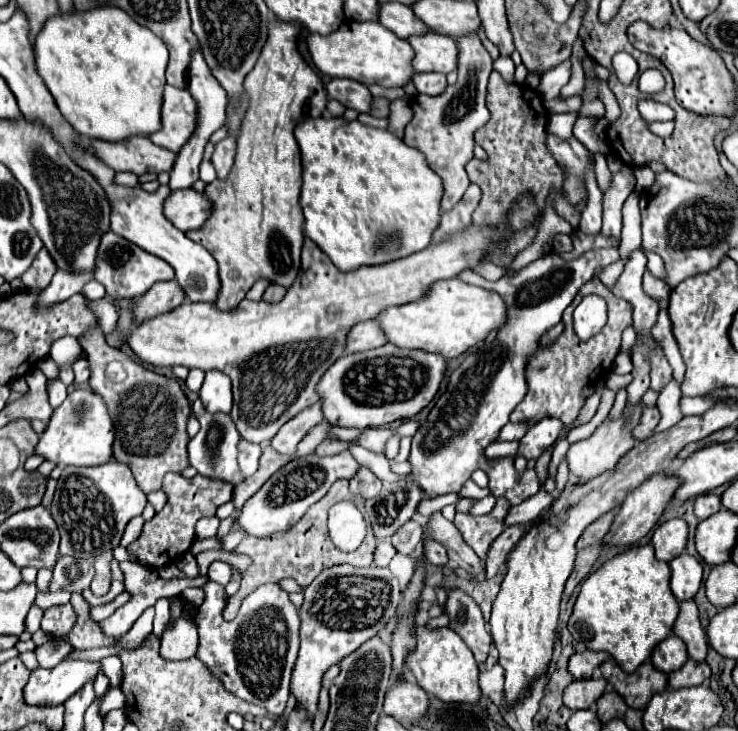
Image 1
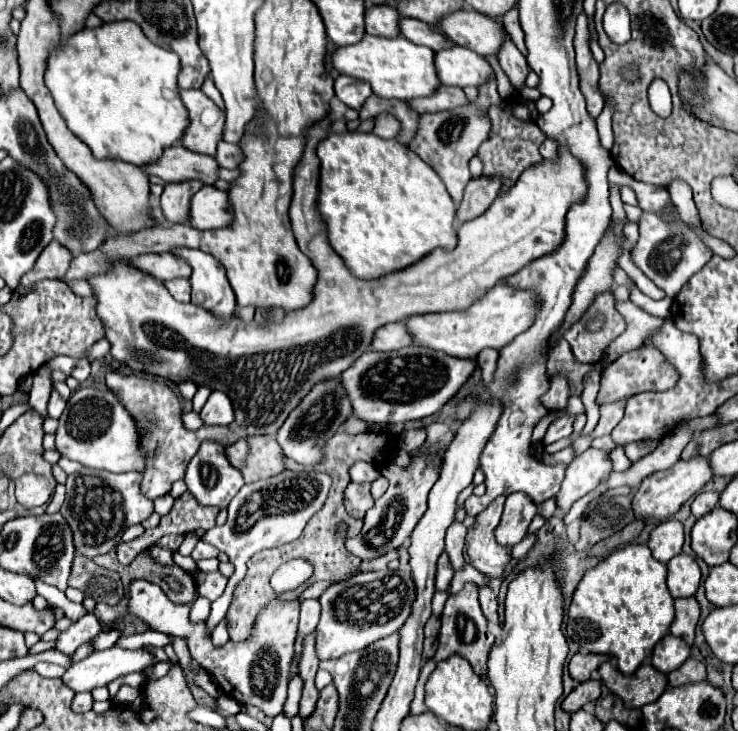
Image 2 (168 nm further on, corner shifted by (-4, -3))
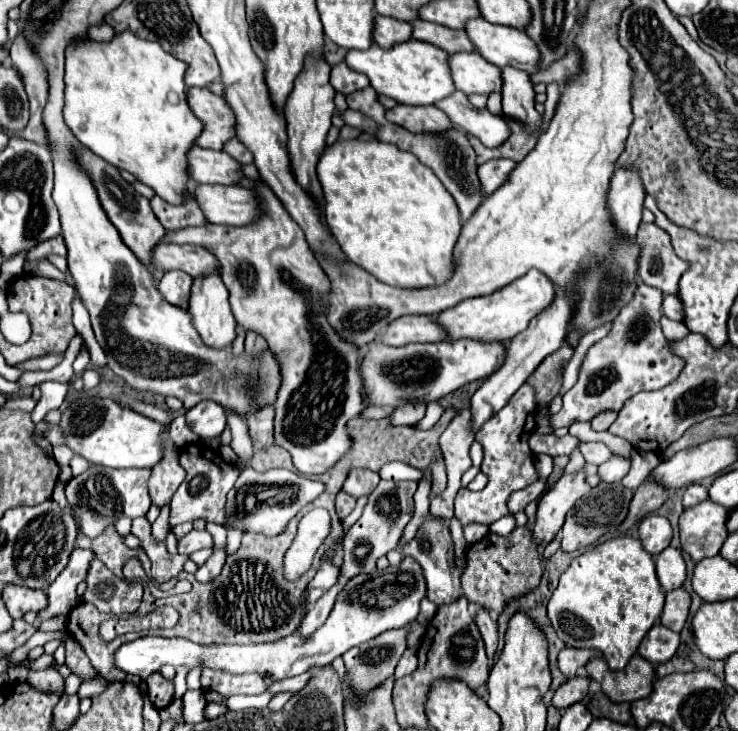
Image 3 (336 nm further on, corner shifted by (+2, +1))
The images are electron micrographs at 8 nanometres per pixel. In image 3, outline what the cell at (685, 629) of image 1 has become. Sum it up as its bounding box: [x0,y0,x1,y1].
[660,588,690,632]

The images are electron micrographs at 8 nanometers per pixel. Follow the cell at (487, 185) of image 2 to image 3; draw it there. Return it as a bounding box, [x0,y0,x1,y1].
[478,160,516,194]

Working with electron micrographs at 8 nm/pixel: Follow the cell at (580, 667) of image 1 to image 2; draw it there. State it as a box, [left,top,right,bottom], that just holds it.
[568,654,608,682]

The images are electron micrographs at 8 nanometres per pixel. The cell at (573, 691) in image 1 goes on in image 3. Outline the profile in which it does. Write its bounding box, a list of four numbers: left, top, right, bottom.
[552,676,590,710]

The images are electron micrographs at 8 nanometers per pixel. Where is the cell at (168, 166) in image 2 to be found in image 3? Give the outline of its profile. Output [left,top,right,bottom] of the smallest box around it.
[188,146,244,184]

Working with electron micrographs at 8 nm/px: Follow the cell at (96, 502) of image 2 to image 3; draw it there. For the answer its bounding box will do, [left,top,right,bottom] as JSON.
[66,466,150,538]

